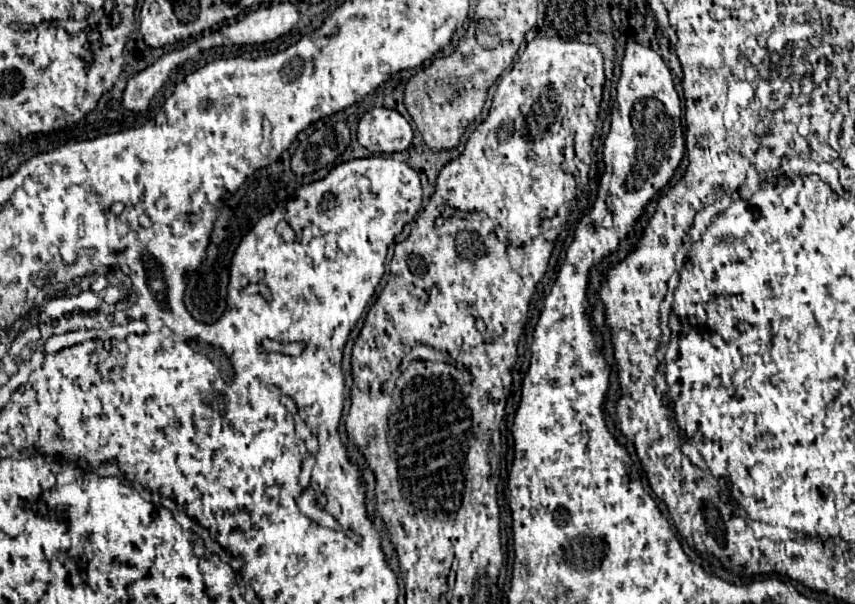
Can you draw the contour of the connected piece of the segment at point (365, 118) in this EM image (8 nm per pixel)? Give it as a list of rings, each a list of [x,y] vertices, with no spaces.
[[[373,108],[361,116],[357,126],[357,140],[369,152],[403,152],[413,142],[413,128],[397,110]]]

